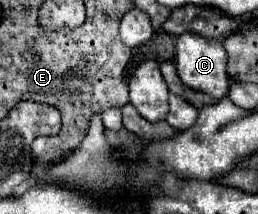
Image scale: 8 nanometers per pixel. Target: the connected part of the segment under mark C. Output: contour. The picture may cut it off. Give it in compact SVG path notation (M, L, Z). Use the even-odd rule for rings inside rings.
M181 34L177 38L177 56L175 56L175 66L177 66L177 74L183 80L185 86L199 90L203 94L209 94L211 98L219 100L227 94L227 70L225 70L225 48L221 44L221 40L213 40L213 38L203 38L199 34Z

